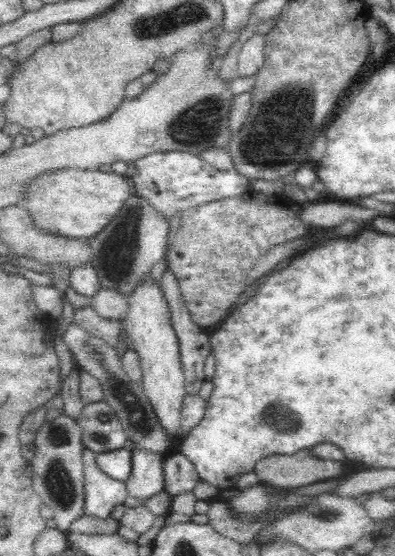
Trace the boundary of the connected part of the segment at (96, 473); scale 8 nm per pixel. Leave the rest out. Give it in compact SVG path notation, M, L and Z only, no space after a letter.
M84 446L83 465L85 471L86 516L110 518L118 505L124 504L128 496L125 482L108 477L97 465L95 453Z

